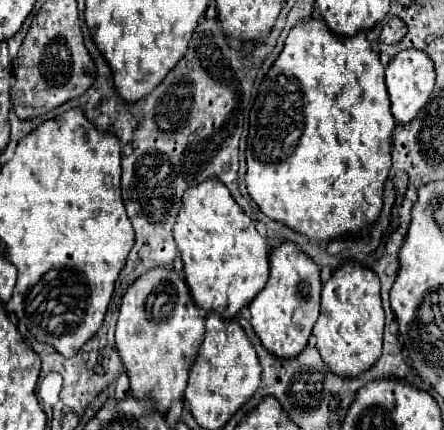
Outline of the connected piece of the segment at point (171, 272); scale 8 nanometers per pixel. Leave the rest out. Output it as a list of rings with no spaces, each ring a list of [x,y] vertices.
[[[154,268],[154,270],[146,272],[144,276],[140,276],[126,290],[126,294],[122,298],[118,326],[116,326],[116,350],[126,368],[126,374],[130,378],[132,396],[138,400],[152,398],[156,408],[160,410],[160,414],[166,414],[170,410],[172,402],[184,400],[188,372],[190,372],[190,366],[194,364],[194,358],[198,358],[202,334],[204,334],[202,312],[192,302],[184,278],[180,280],[180,274],[174,268]]]

